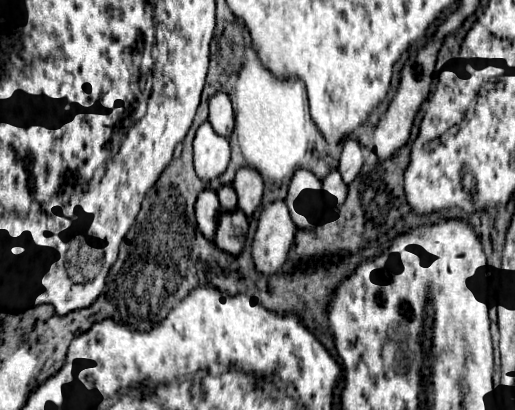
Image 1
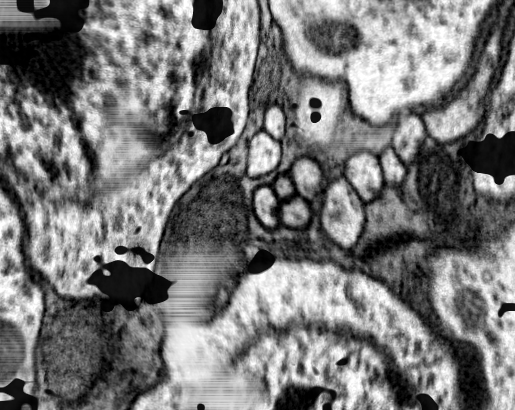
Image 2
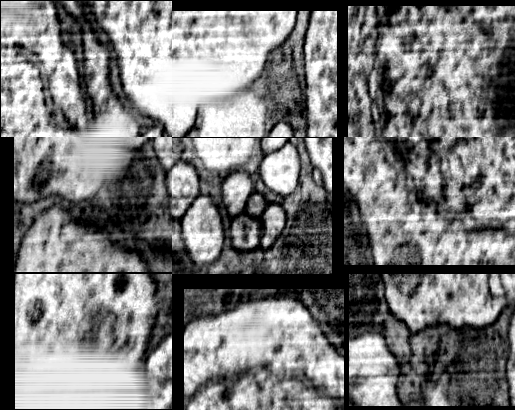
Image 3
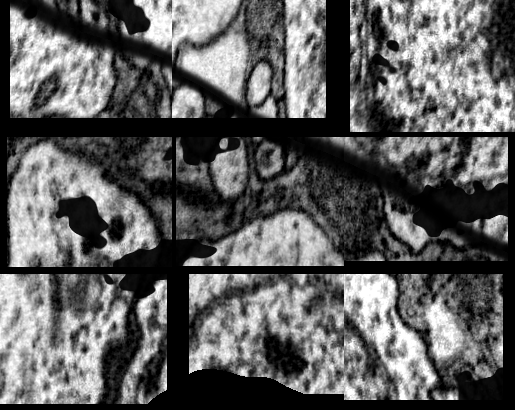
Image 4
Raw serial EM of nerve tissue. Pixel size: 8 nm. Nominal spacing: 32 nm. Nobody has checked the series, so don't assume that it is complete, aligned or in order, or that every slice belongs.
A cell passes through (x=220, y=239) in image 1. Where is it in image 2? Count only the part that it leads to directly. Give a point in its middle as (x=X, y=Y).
(x=295, y=213)

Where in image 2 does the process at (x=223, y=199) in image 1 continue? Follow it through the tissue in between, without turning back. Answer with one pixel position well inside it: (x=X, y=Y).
(x=285, y=186)

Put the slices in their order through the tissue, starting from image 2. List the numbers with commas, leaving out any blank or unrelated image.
2, 3, 4, 1

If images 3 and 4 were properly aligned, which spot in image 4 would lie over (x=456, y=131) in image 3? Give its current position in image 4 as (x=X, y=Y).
(x=449, y=82)

